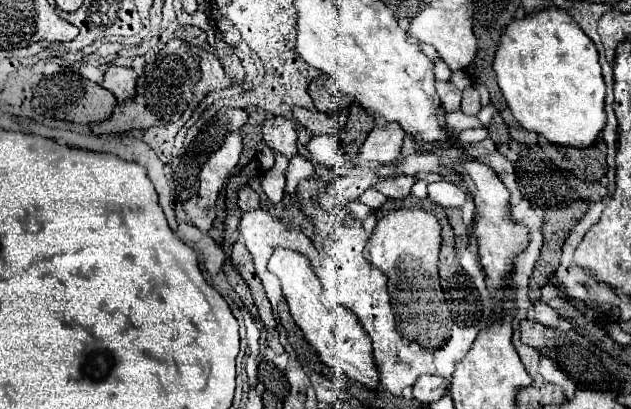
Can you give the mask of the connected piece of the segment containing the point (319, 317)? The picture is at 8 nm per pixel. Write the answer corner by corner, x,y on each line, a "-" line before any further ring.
276,248
272,258
268,260
268,270
278,276
282,284
282,294
290,306
290,314
298,328
302,330
306,342
314,348
318,358
328,364
334,372
346,374
348,378
364,384
370,390
378,390
378,370
372,356
372,342
364,328
354,320
354,314
342,306
332,306
326,302
324,288
316,274
310,268
310,262
298,252
290,252
286,248

